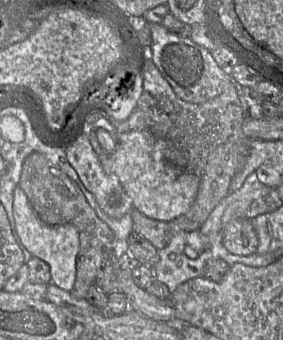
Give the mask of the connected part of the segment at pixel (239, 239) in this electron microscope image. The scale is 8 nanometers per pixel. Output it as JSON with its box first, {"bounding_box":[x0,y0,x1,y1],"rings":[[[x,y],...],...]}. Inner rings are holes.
{"bounding_box":[223,219,258,256],"rings":[[[250,219],[232,220],[224,227],[223,245],[234,255],[249,256],[257,252],[258,235]]]}

